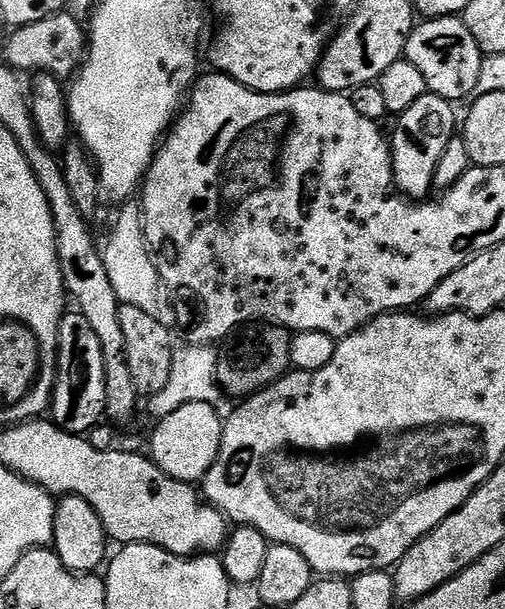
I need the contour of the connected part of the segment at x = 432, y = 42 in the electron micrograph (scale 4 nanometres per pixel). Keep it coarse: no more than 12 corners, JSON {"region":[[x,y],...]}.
{"region":[[464,19],[414,27],[404,59],[430,92],[474,95],[483,53]]}

